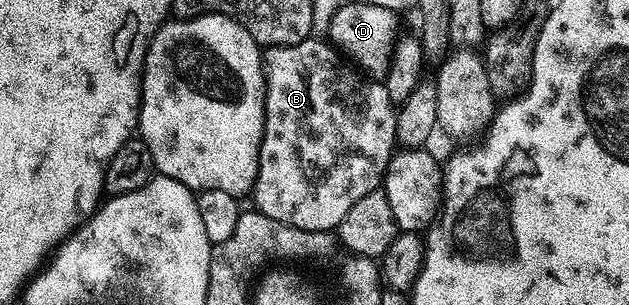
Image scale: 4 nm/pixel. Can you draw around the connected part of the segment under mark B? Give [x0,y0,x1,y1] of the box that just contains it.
[253,39,397,231]

